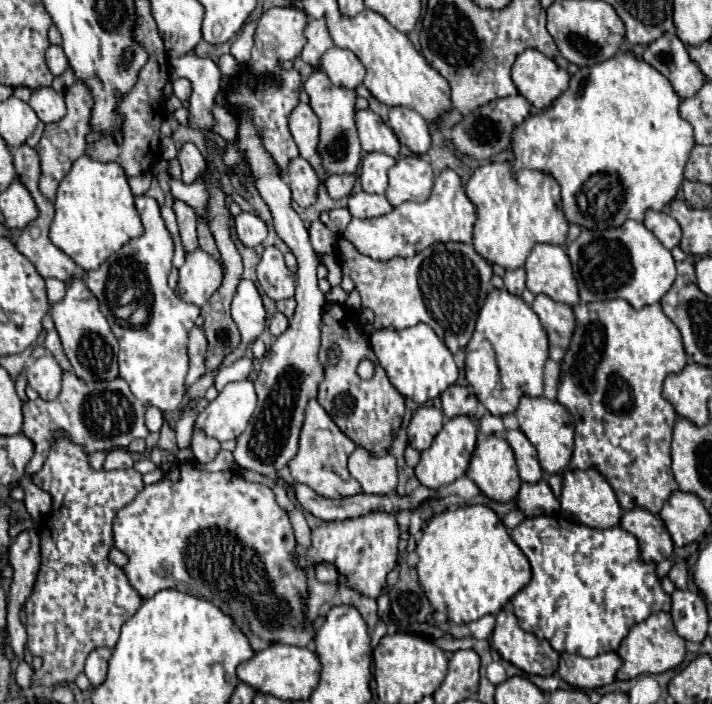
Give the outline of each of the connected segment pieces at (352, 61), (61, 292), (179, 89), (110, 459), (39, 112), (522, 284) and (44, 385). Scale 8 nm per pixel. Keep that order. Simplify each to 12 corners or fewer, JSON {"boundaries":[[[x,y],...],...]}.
{"boundaries":[[[330,48],[322,70],[334,86],[358,88],[366,74],[350,50]],[[46,279],[48,302],[54,306],[66,294],[65,283]],[[184,78],[174,80],[174,96],[186,102],[192,84]],[[110,452],[104,470],[132,468],[130,452]],[[34,90],[28,104],[44,124],[66,114],[62,94]],[[524,268],[506,270],[504,286],[522,296],[526,288]],[[52,354],[26,368],[40,398],[60,394],[62,368]]]}

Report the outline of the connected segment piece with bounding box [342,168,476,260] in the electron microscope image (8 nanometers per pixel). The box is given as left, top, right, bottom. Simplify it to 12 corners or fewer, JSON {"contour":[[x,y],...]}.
{"contour":[[446,168],[422,204],[352,218],[364,256],[412,256],[434,242],[470,244],[476,206]]}

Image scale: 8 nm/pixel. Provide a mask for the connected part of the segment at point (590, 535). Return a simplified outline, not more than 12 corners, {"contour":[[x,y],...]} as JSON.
{"contour":[[562,516],[510,536],[530,584],[522,630],[556,652],[614,652],[672,602],[620,526]]}

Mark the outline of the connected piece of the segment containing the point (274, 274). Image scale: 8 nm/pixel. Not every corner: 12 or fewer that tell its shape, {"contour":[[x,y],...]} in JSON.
{"contour":[[266,248],[258,282],[272,300],[294,296],[294,274],[278,248]]}

